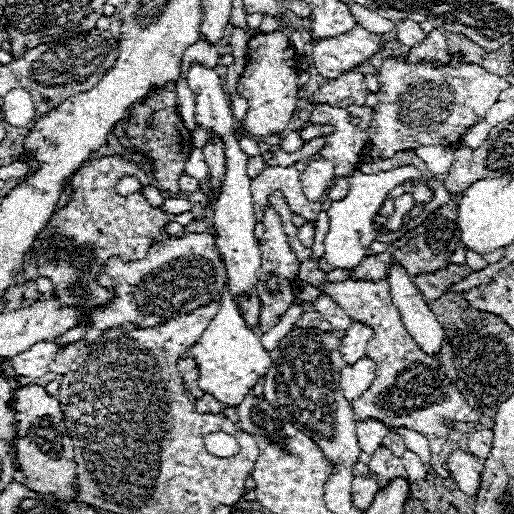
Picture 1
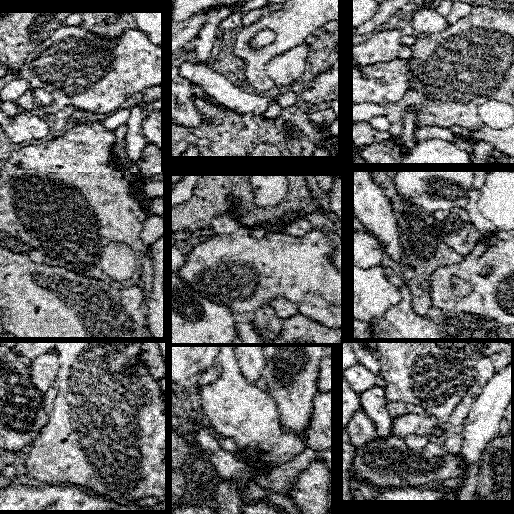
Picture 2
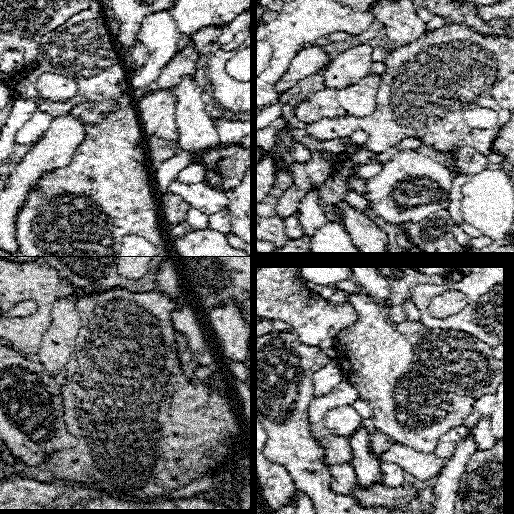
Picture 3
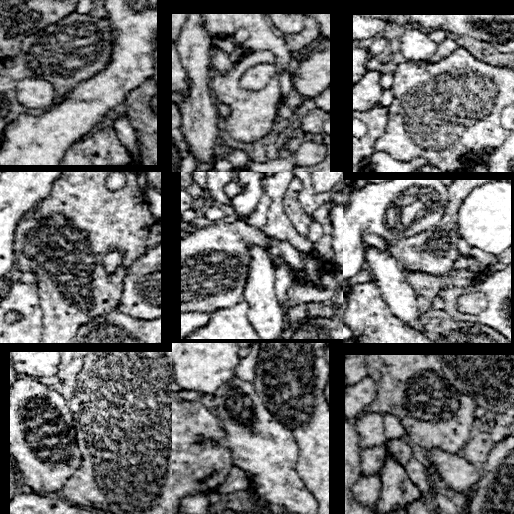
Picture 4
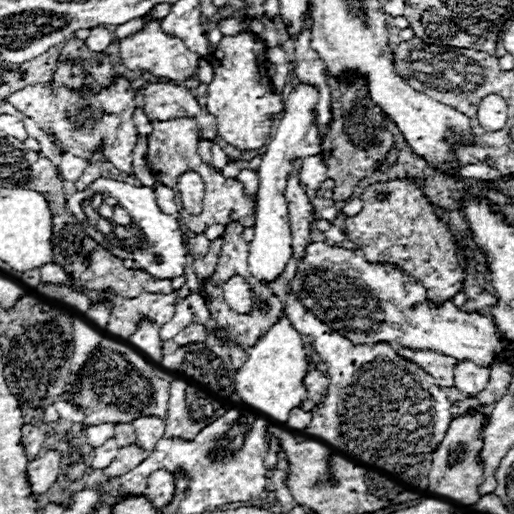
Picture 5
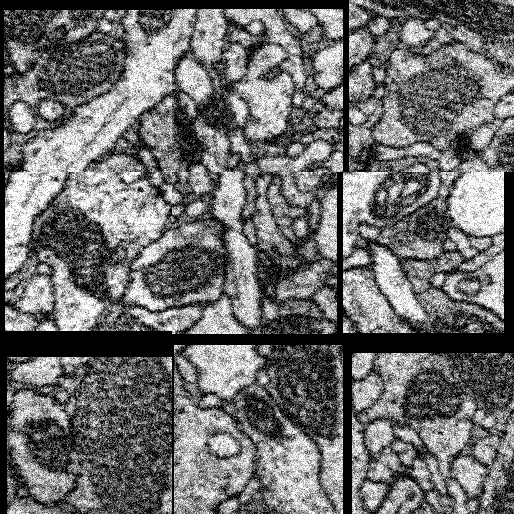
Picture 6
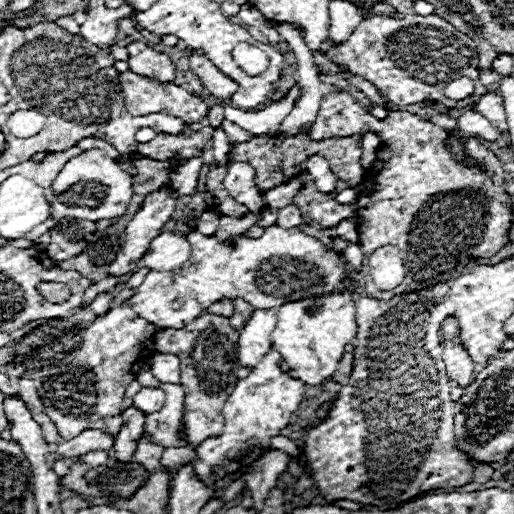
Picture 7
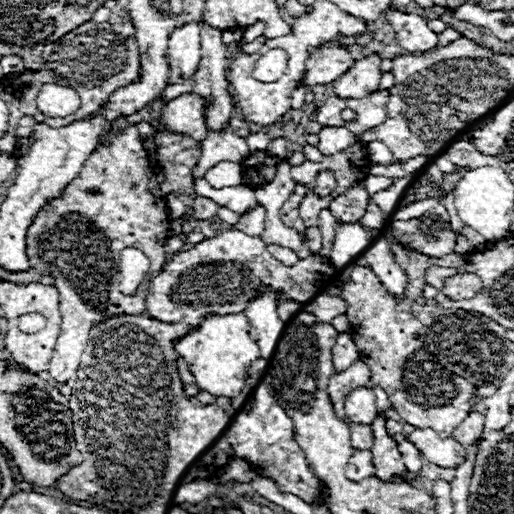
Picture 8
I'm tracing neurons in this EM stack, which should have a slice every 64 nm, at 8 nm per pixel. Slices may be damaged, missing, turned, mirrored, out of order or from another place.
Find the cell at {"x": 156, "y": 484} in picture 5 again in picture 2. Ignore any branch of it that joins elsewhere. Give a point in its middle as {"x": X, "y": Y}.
{"x": 362, "y": 430}

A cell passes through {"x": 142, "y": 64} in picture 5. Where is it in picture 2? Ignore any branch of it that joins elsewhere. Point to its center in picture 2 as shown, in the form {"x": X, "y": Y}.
{"x": 286, "y": 69}

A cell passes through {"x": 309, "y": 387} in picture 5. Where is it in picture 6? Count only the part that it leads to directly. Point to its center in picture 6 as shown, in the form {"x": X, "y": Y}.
{"x": 188, "y": 370}

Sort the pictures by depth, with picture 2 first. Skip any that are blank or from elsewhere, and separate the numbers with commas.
2, 7, 3, 8, 4, 6, 1, 5

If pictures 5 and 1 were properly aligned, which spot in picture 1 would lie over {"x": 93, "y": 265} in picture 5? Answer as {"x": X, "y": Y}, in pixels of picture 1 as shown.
{"x": 414, "y": 252}

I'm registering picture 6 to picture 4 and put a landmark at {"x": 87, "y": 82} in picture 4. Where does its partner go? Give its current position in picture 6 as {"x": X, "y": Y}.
{"x": 105, "y": 97}

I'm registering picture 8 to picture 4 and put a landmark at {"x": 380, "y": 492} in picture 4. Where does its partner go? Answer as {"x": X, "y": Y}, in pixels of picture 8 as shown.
{"x": 372, "y": 476}

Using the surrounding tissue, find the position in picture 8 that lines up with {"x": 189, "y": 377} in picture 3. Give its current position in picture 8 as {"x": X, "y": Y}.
{"x": 187, "y": 396}

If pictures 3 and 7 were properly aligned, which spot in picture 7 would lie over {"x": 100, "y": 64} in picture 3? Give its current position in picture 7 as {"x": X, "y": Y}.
{"x": 417, "y": 70}

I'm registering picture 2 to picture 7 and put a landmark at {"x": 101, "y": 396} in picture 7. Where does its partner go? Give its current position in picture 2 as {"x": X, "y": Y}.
{"x": 409, "y": 381}

